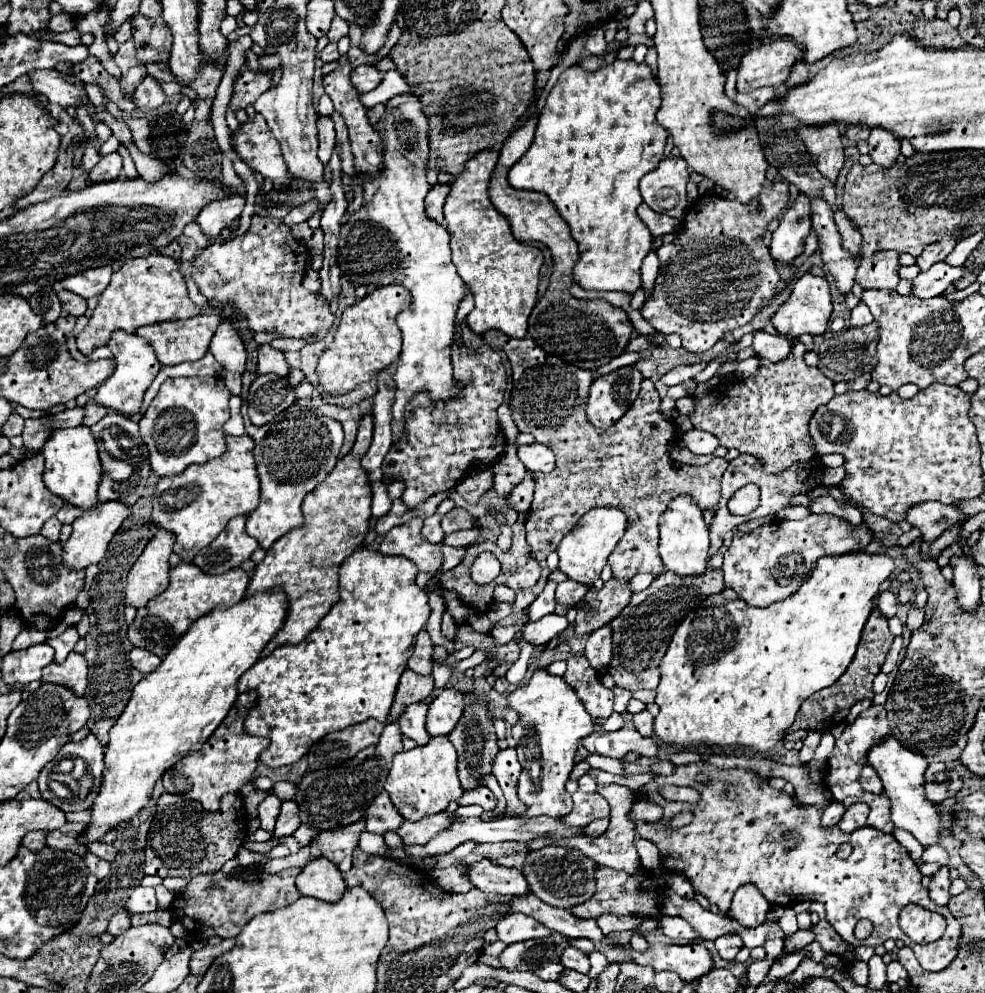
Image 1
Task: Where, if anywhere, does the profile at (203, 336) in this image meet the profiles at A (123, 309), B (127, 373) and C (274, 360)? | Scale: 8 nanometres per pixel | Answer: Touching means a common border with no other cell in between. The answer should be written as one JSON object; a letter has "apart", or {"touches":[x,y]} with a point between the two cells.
{"A":{"touches":[166,321]},"B":{"touches":[151,346]},"C":"apart"}

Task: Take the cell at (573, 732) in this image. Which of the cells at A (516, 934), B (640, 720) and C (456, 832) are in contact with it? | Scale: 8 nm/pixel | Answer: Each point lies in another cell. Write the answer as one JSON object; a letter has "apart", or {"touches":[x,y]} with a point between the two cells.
{"A":"apart","B":"apart","C":{"touches":[537,817]}}

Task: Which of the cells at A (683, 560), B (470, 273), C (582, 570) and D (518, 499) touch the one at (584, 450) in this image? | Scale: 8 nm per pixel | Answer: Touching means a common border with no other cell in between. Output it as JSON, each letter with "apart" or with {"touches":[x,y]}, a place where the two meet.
{"A":{"touches":[662,514]},"B":{"touches":[504,333]},"C":{"touches":[601,506]},"D":{"touches":[533,493]}}

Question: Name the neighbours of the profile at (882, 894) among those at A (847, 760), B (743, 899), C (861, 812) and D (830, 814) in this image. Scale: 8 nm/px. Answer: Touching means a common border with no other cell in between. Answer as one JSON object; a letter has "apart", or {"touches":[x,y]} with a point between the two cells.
{"A":{"touches":[881,830]},"B":{"touches":[756,887]},"C":{"touches":[851,831]},"D":{"touches":[822,824]}}

